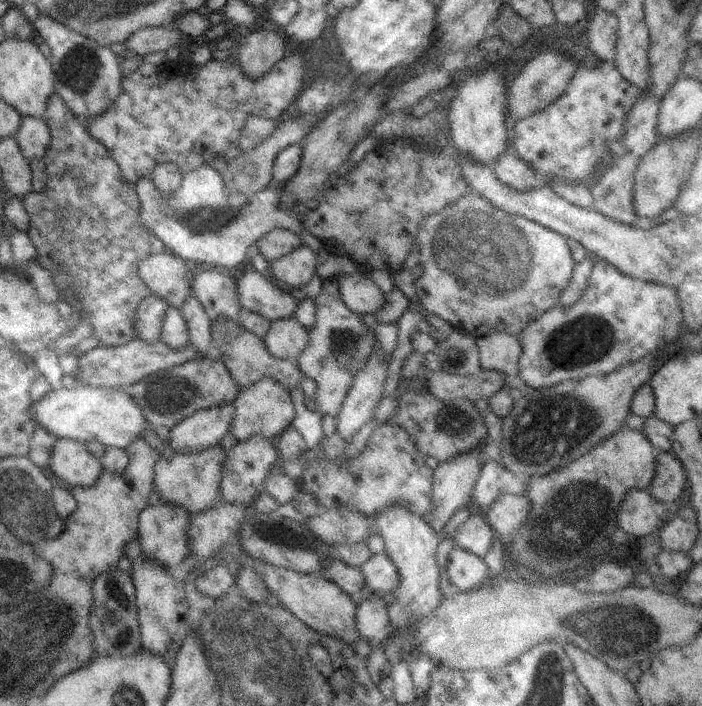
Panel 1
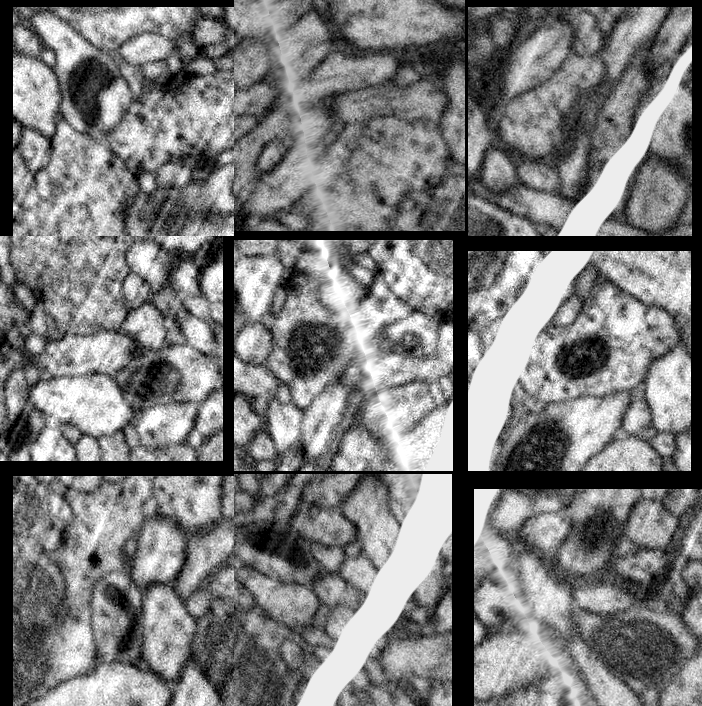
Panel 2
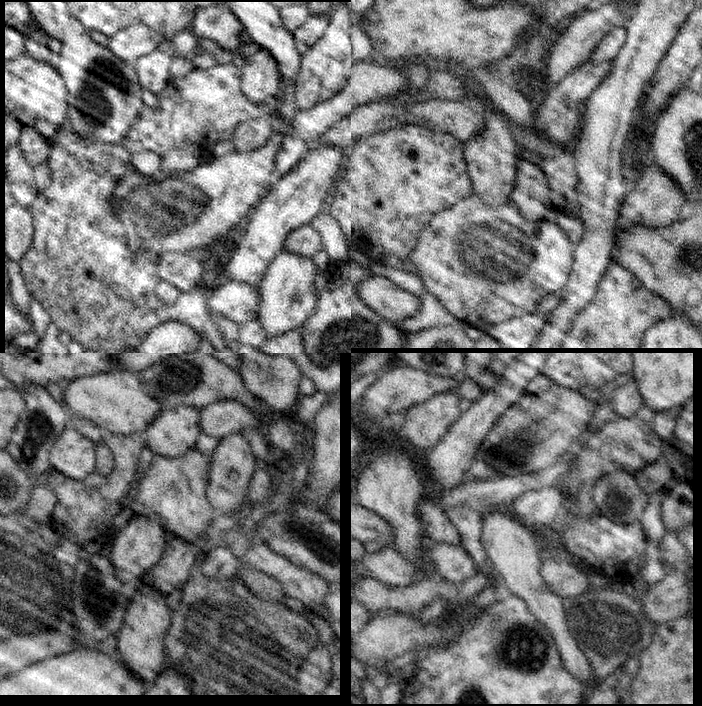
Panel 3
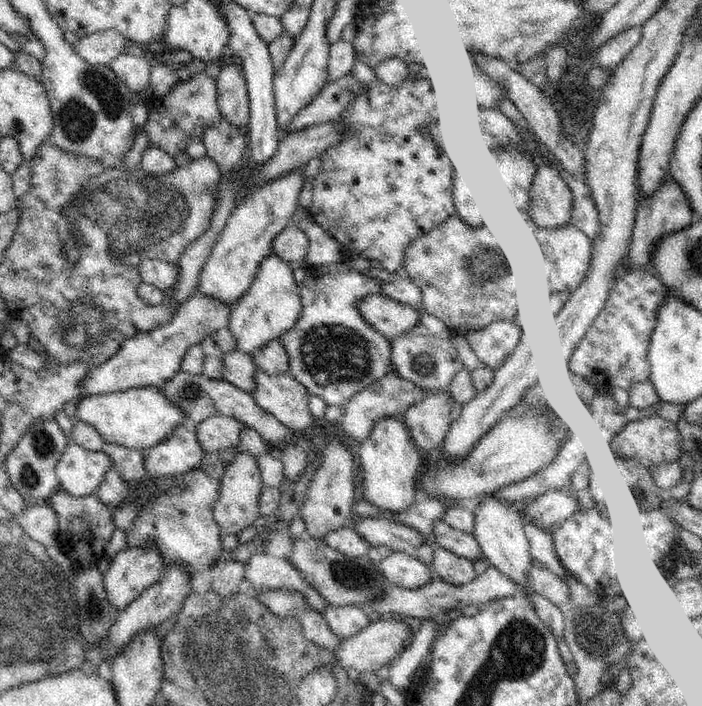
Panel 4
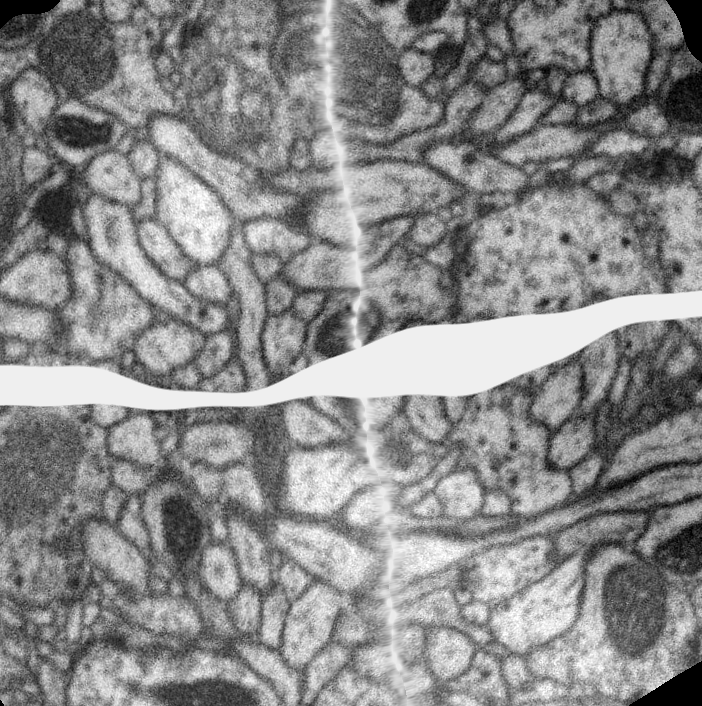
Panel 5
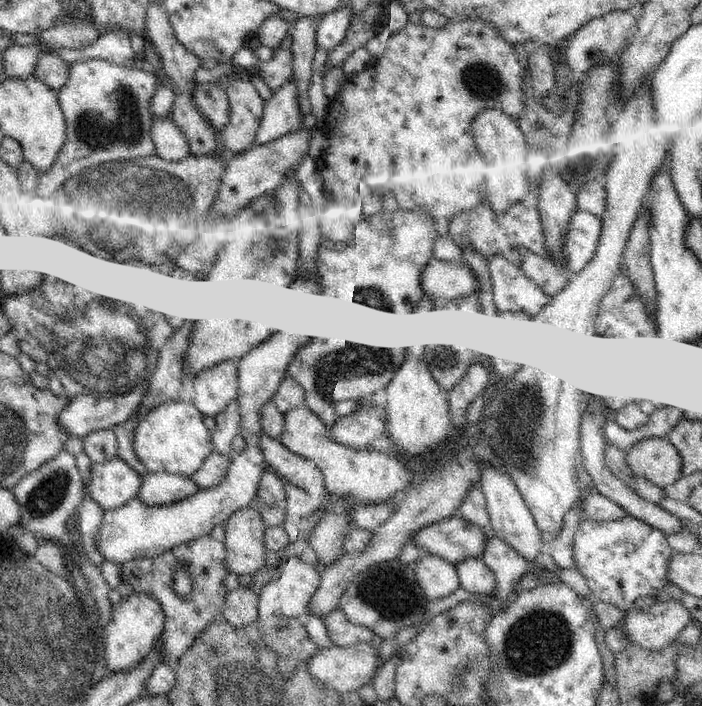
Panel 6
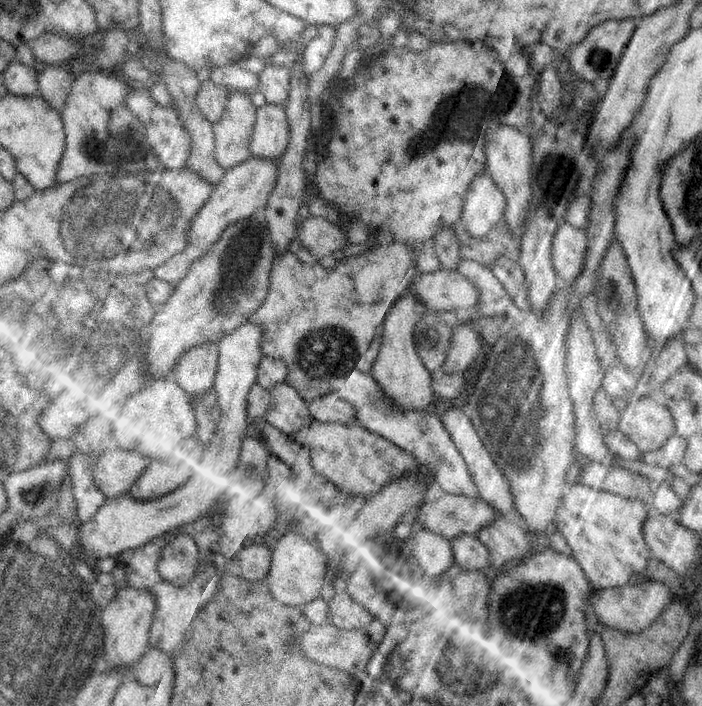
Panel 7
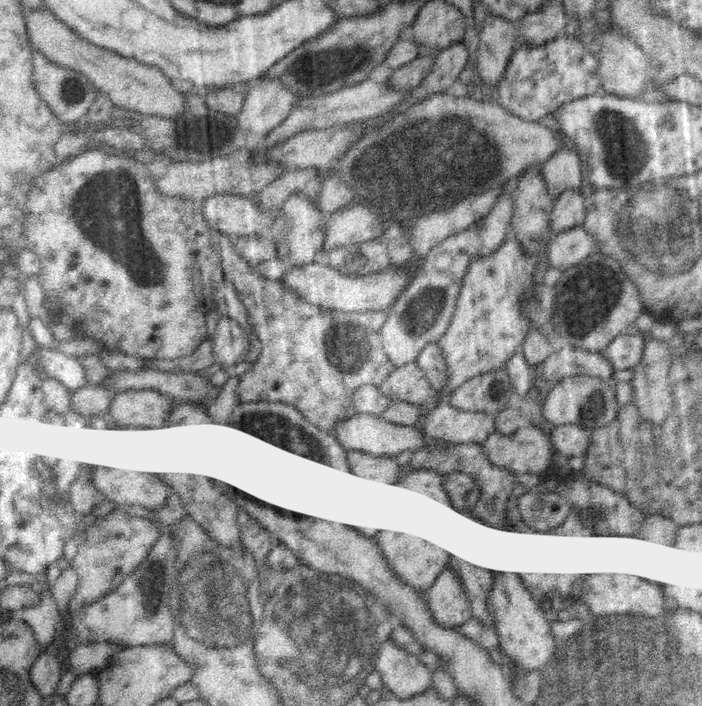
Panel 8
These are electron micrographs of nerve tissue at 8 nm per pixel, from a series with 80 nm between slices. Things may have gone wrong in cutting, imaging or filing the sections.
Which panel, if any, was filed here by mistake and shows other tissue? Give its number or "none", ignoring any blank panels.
none

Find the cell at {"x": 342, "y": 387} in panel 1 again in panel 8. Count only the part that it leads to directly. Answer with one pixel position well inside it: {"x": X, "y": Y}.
{"x": 315, "y": 355}

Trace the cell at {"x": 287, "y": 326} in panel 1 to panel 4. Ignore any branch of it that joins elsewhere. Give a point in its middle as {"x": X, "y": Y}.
{"x": 273, "y": 359}

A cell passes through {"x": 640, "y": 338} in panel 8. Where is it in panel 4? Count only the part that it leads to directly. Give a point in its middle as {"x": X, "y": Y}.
{"x": 346, "y": 622}

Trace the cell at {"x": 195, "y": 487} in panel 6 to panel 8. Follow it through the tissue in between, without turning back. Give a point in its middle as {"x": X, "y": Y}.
{"x": 477, "y": 577}

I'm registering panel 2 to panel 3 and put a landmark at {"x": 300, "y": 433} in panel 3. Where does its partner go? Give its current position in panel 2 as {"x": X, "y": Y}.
{"x": 284, "y": 449}

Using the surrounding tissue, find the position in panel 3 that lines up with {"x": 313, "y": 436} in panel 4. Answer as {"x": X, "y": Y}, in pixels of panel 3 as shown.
{"x": 308, "y": 421}

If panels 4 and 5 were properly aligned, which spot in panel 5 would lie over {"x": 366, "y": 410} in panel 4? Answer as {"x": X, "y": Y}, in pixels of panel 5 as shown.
{"x": 328, "y": 439}

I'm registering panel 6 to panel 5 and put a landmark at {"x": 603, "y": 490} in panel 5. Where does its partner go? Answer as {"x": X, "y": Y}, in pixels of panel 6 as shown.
{"x": 616, "y": 191}

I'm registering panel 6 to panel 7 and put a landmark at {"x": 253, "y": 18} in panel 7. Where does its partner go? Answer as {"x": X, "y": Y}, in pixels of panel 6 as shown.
{"x": 255, "y": 12}

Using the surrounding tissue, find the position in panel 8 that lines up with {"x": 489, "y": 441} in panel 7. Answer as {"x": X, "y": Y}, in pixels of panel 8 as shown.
{"x": 458, "y": 191}

